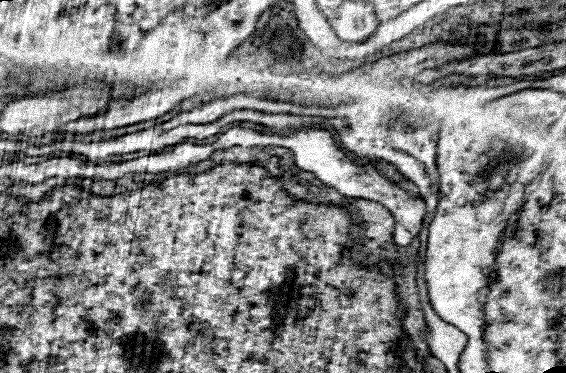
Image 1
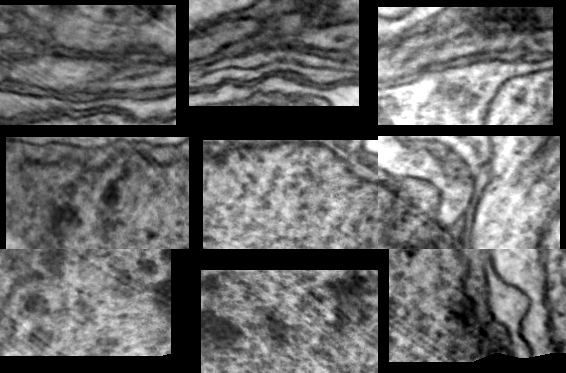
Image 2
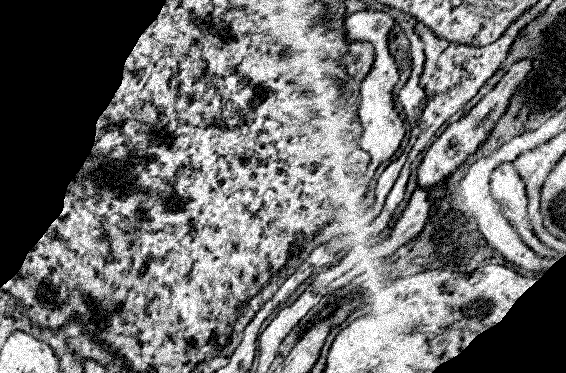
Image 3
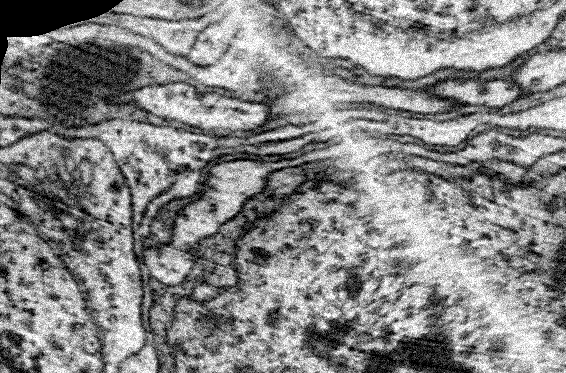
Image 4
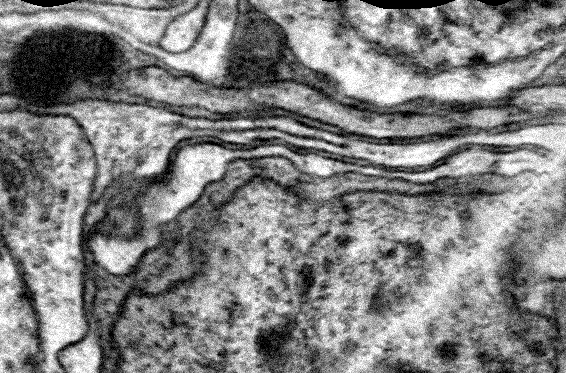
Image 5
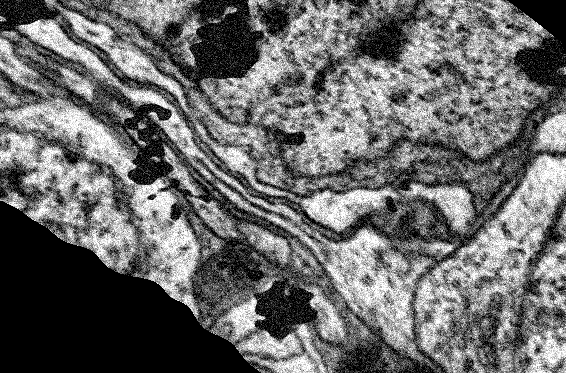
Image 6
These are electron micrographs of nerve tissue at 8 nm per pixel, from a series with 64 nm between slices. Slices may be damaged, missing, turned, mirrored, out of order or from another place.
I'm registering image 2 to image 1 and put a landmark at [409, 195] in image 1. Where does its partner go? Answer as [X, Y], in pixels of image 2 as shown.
[459, 174]

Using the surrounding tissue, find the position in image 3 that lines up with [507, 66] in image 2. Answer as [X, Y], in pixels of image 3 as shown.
[506, 47]

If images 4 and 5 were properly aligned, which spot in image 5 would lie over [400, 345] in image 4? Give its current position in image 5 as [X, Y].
[344, 347]

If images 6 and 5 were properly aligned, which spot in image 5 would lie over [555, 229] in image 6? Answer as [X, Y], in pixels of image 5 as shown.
[28, 302]

